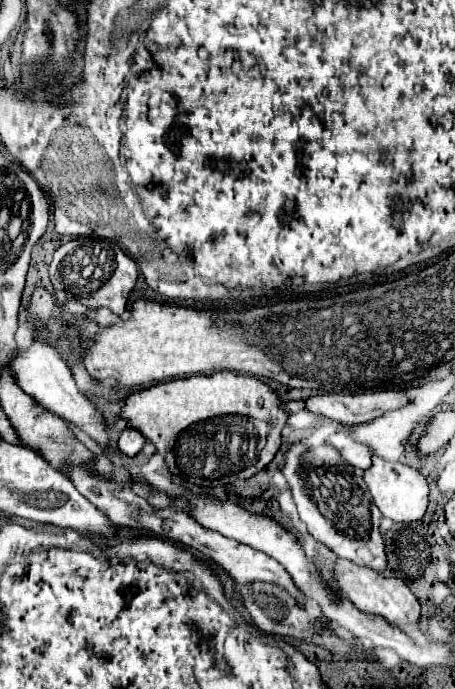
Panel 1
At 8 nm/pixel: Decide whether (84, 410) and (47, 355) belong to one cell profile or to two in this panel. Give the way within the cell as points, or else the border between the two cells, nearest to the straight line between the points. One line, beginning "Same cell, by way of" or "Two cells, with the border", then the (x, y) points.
Same cell, by way of (61, 394)

